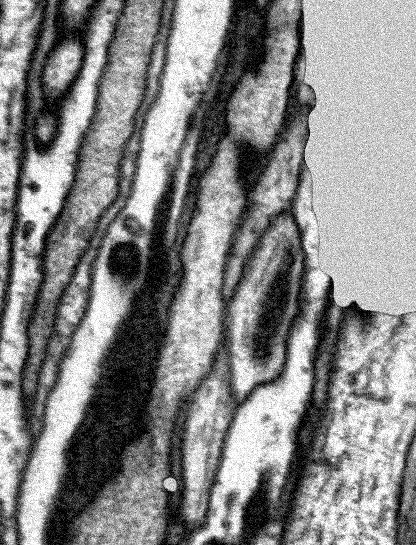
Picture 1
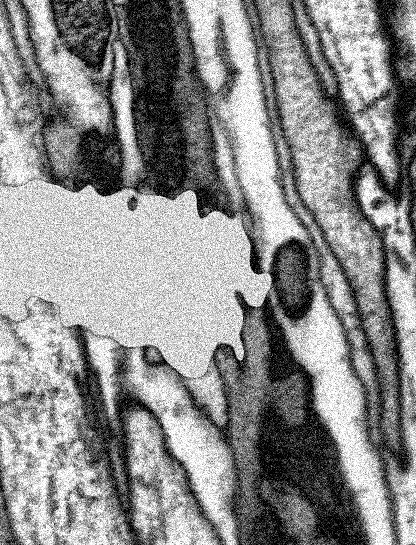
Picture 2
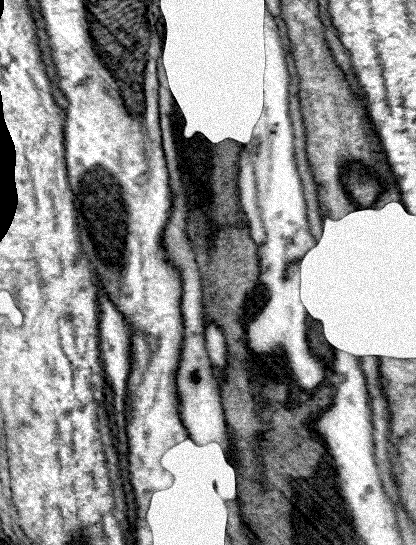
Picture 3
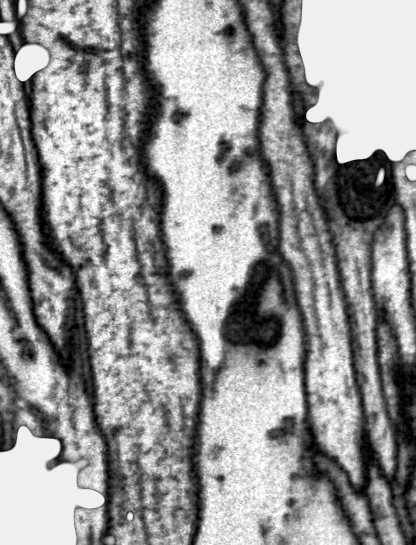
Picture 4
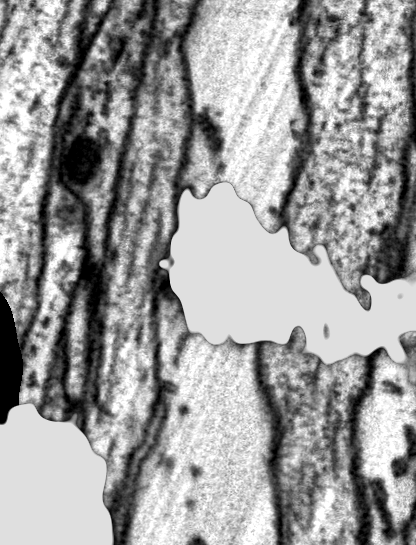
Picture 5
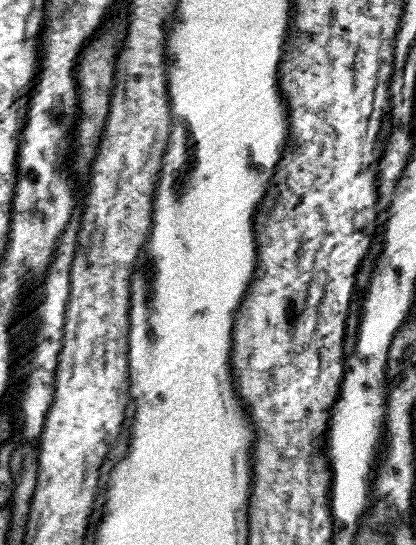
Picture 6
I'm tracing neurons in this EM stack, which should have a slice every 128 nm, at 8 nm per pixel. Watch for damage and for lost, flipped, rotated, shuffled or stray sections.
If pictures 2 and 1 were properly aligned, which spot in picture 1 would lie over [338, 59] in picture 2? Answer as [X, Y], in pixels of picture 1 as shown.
[77, 59]

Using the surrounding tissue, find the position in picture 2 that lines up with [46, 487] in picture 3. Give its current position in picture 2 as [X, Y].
[28, 465]

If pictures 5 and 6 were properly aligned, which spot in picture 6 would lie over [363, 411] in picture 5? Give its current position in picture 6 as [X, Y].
[328, 427]

